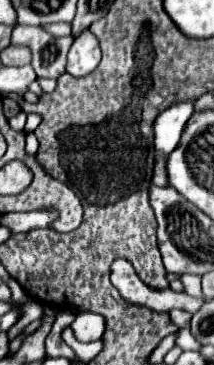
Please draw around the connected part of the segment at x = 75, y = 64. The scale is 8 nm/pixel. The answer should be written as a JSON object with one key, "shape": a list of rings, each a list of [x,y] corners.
{"shape":[[[84,31],[74,39],[74,45],[68,53],[66,71],[74,77],[84,77],[92,73],[102,58],[99,41],[92,31]]]}

